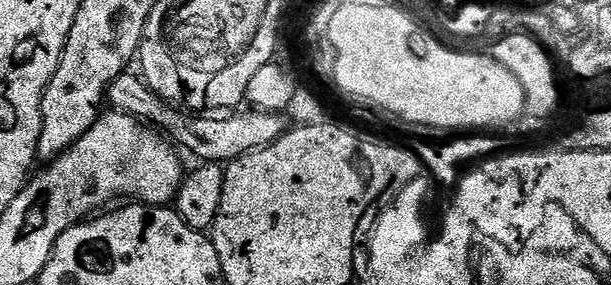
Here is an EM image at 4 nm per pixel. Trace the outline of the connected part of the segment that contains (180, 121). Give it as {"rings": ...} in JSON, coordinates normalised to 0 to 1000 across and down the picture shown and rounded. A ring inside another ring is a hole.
{"rings":[[[213,246],[203,249],[182,288],[173,316],[178,375],[188,393],[219,407],[231,428],[244,428],[247,439],[260,435],[267,449],[264,453],[267,467],[280,463],[314,544],[326,547],[326,565],[391,561],[408,533],[421,533],[424,519],[437,519],[440,505],[450,505],[471,460],[468,407],[453,393],[390,386],[381,400],[365,404],[362,411],[365,421],[342,421],[345,411],[337,400],[306,400],[286,375],[283,361],[270,358],[257,326],[247,319],[239,284],[224,263],[219,270],[216,256],[218,249]]]}

